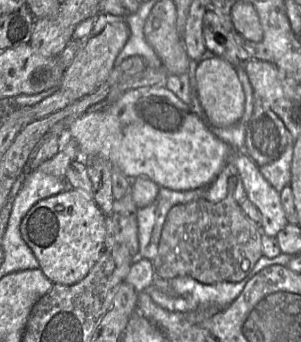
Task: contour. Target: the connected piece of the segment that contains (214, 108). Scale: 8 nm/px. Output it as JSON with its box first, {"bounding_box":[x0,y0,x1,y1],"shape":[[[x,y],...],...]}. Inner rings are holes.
{"bounding_box":[196,57,245,127],"shape":[[[213,57],[199,63],[196,69],[197,92],[211,124],[227,127],[242,117],[245,96],[235,67]]]}

